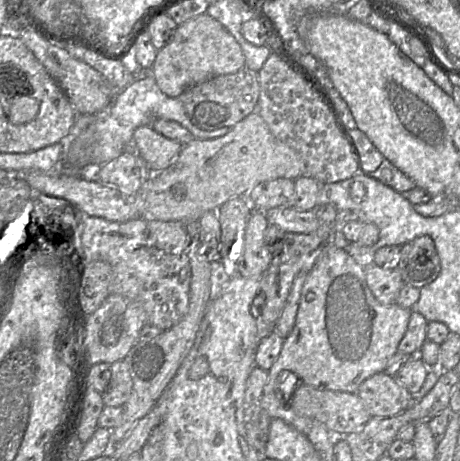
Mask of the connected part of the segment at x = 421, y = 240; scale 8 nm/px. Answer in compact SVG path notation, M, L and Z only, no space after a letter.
M421 236L400 247L397 264L404 284L422 288L440 274L441 263L435 244L429 236Z

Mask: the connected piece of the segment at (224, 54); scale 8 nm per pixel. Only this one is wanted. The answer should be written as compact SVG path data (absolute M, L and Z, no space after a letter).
M207 13L178 25L171 41L157 51L152 75L160 90L170 97L178 97L186 89L209 78L233 74L245 66L241 46L228 30Z

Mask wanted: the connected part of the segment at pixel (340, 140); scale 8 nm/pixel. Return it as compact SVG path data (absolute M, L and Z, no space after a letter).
M275 54L258 72L260 94L257 111L271 133L293 148L305 164L305 175L321 184L349 179L360 172L360 163L342 136L334 119L311 86Z

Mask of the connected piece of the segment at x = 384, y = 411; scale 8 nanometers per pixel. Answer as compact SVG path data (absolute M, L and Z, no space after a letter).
M385 372L367 378L356 394L363 401L371 418L396 416L415 401L414 395Z

